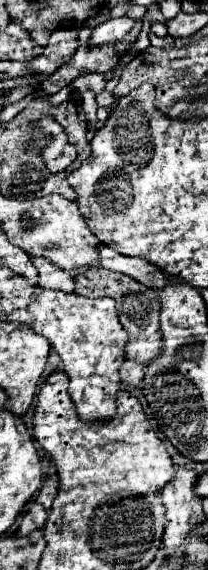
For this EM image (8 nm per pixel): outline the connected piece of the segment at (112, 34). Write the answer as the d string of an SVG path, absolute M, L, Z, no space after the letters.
M111 18L111 20L93 28L93 36L89 38L89 44L117 42L135 26L135 22L137 20L133 20L133 18Z

